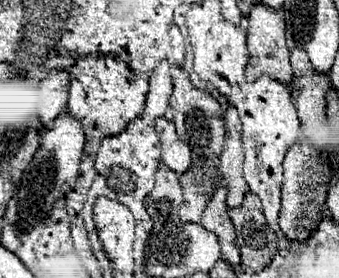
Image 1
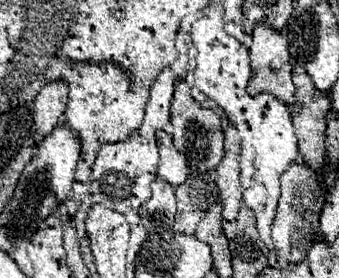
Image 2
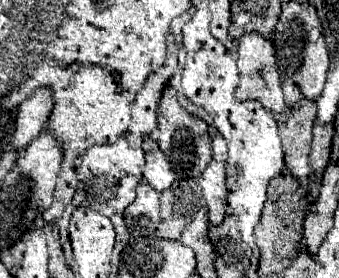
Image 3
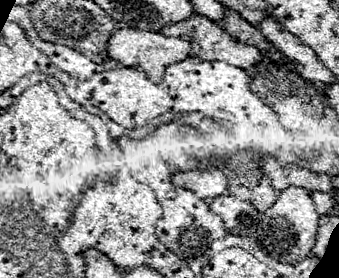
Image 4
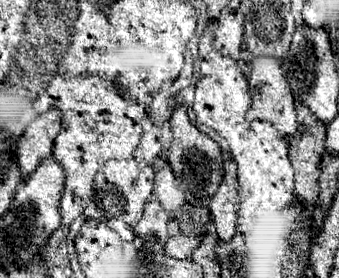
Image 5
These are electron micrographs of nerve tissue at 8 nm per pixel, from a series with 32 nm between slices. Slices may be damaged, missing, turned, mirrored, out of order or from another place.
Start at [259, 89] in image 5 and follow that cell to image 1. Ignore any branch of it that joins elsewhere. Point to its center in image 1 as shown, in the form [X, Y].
[266, 40]

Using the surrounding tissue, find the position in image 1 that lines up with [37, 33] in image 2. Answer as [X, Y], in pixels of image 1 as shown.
[34, 31]

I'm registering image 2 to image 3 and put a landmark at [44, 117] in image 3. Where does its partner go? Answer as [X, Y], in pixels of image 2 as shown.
[58, 116]

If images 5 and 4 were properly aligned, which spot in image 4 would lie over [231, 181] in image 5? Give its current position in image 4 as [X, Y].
[211, 127]

